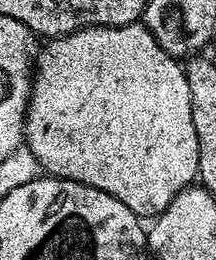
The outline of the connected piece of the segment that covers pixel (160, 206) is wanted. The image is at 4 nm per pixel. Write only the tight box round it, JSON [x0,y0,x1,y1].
[25,22,199,217]

